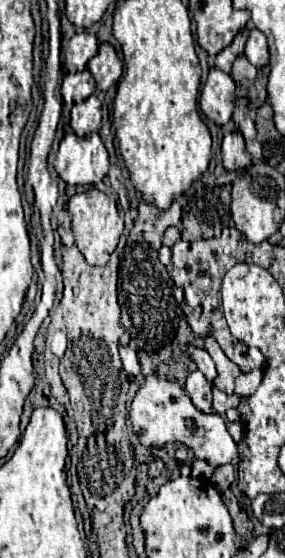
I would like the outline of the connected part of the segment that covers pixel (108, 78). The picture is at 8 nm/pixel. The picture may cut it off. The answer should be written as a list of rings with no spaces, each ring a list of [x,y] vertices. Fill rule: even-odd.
[[[102,43],[100,49],[98,49],[98,55],[88,63],[88,71],[96,79],[96,89],[106,93],[122,77],[124,65],[118,59],[114,47],[110,47],[108,43]]]

